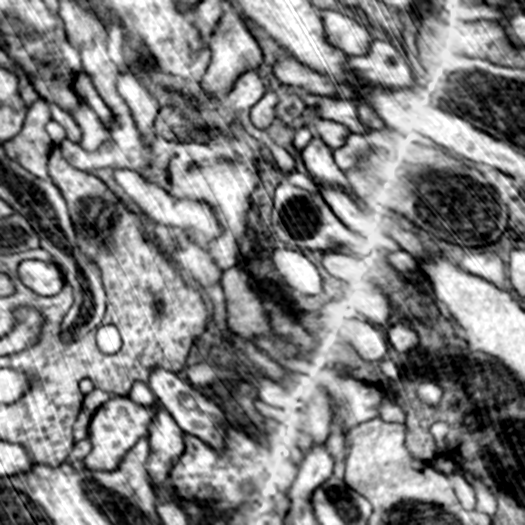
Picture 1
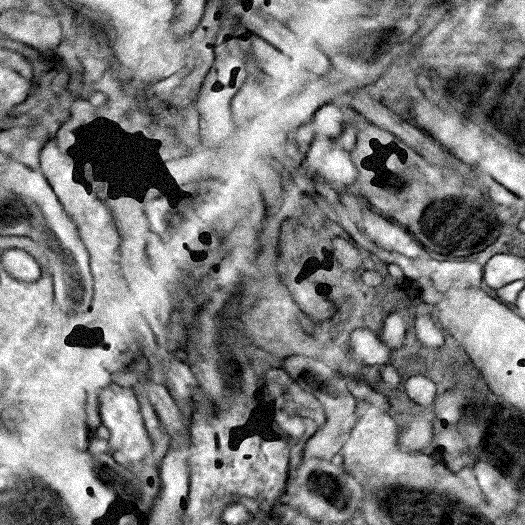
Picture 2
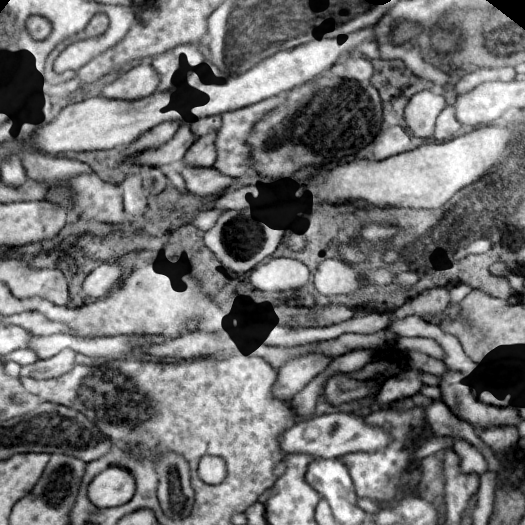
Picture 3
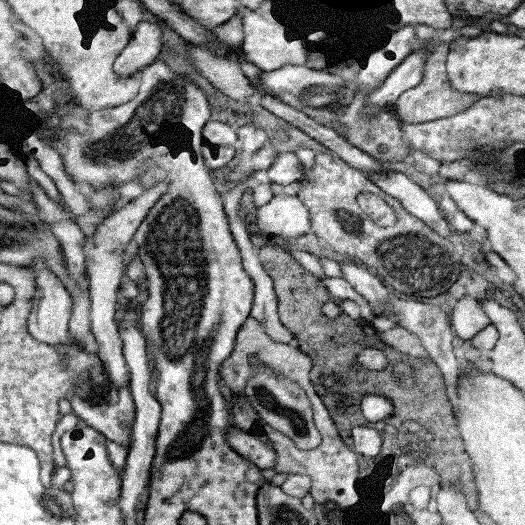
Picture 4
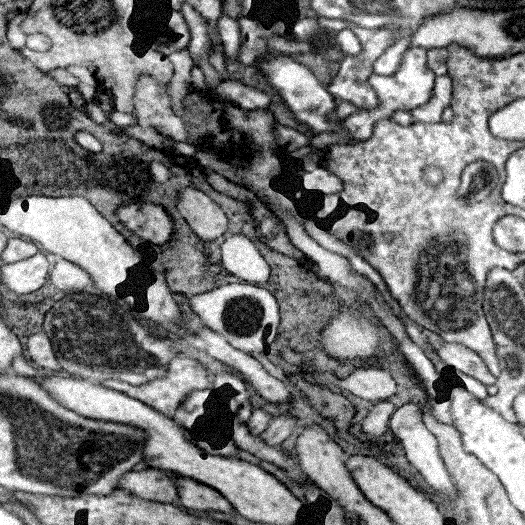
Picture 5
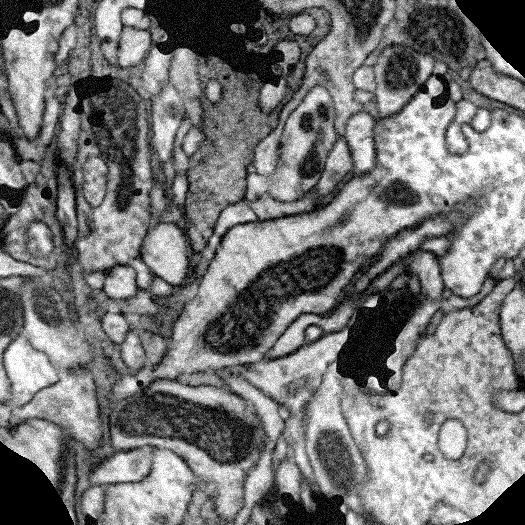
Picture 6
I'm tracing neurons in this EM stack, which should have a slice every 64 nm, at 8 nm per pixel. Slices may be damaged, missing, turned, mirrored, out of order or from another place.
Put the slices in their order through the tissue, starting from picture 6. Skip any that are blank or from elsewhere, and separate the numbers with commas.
6, 4, 2, 1, 3, 5

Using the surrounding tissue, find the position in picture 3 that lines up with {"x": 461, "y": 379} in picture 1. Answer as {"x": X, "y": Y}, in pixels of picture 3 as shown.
{"x": 463, "y": 228}

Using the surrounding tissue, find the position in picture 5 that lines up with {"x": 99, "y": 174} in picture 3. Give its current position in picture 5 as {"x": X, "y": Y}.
{"x": 297, "y": 462}

